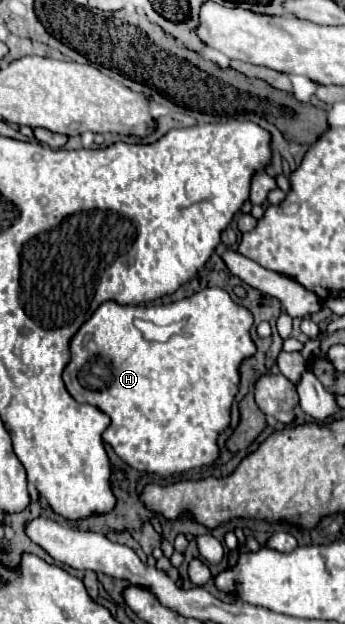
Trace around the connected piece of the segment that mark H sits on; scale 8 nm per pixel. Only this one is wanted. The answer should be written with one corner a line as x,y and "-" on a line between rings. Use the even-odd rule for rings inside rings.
221,287
203,289
177,303
155,305
119,305
105,301
91,319
79,329
71,341
71,363
63,371
67,391
81,403
89,403
109,415
111,425
103,433
103,441
133,469
155,473
161,477
179,475
189,469
211,465
219,457
219,435
231,425
231,405
239,391
239,367
257,351
251,339
253,315
237,305
-
135,317
187,321
185,335
173,335
169,341
145,341
133,327

